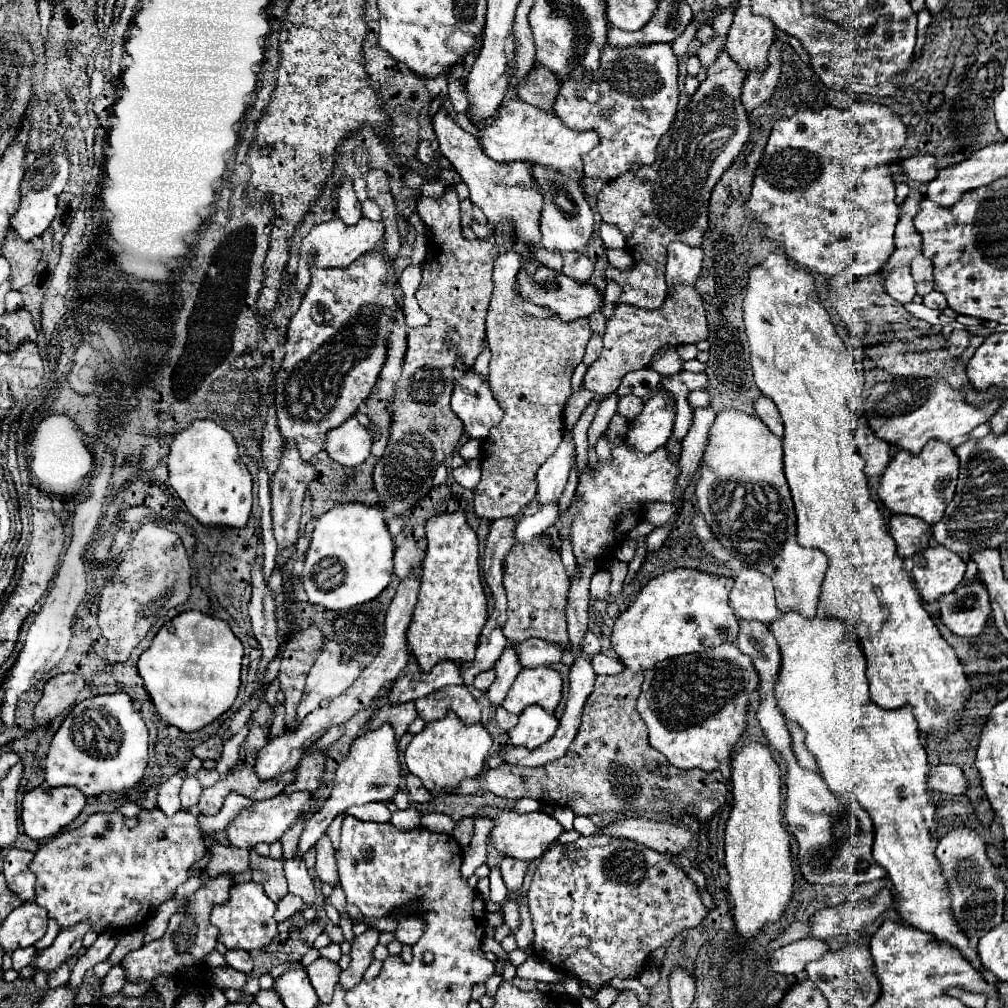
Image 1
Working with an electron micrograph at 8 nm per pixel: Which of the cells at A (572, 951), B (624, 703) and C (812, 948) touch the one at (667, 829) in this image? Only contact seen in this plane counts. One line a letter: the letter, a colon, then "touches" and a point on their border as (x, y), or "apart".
A: touches (638, 842)
B: touches (631, 816)
C: apart

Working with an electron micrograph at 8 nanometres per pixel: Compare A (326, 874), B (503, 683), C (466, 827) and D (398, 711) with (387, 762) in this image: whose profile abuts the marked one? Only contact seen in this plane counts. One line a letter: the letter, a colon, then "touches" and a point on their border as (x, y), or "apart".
A: touches (318, 840)
B: apart
C: apart
D: touches (383, 725)

